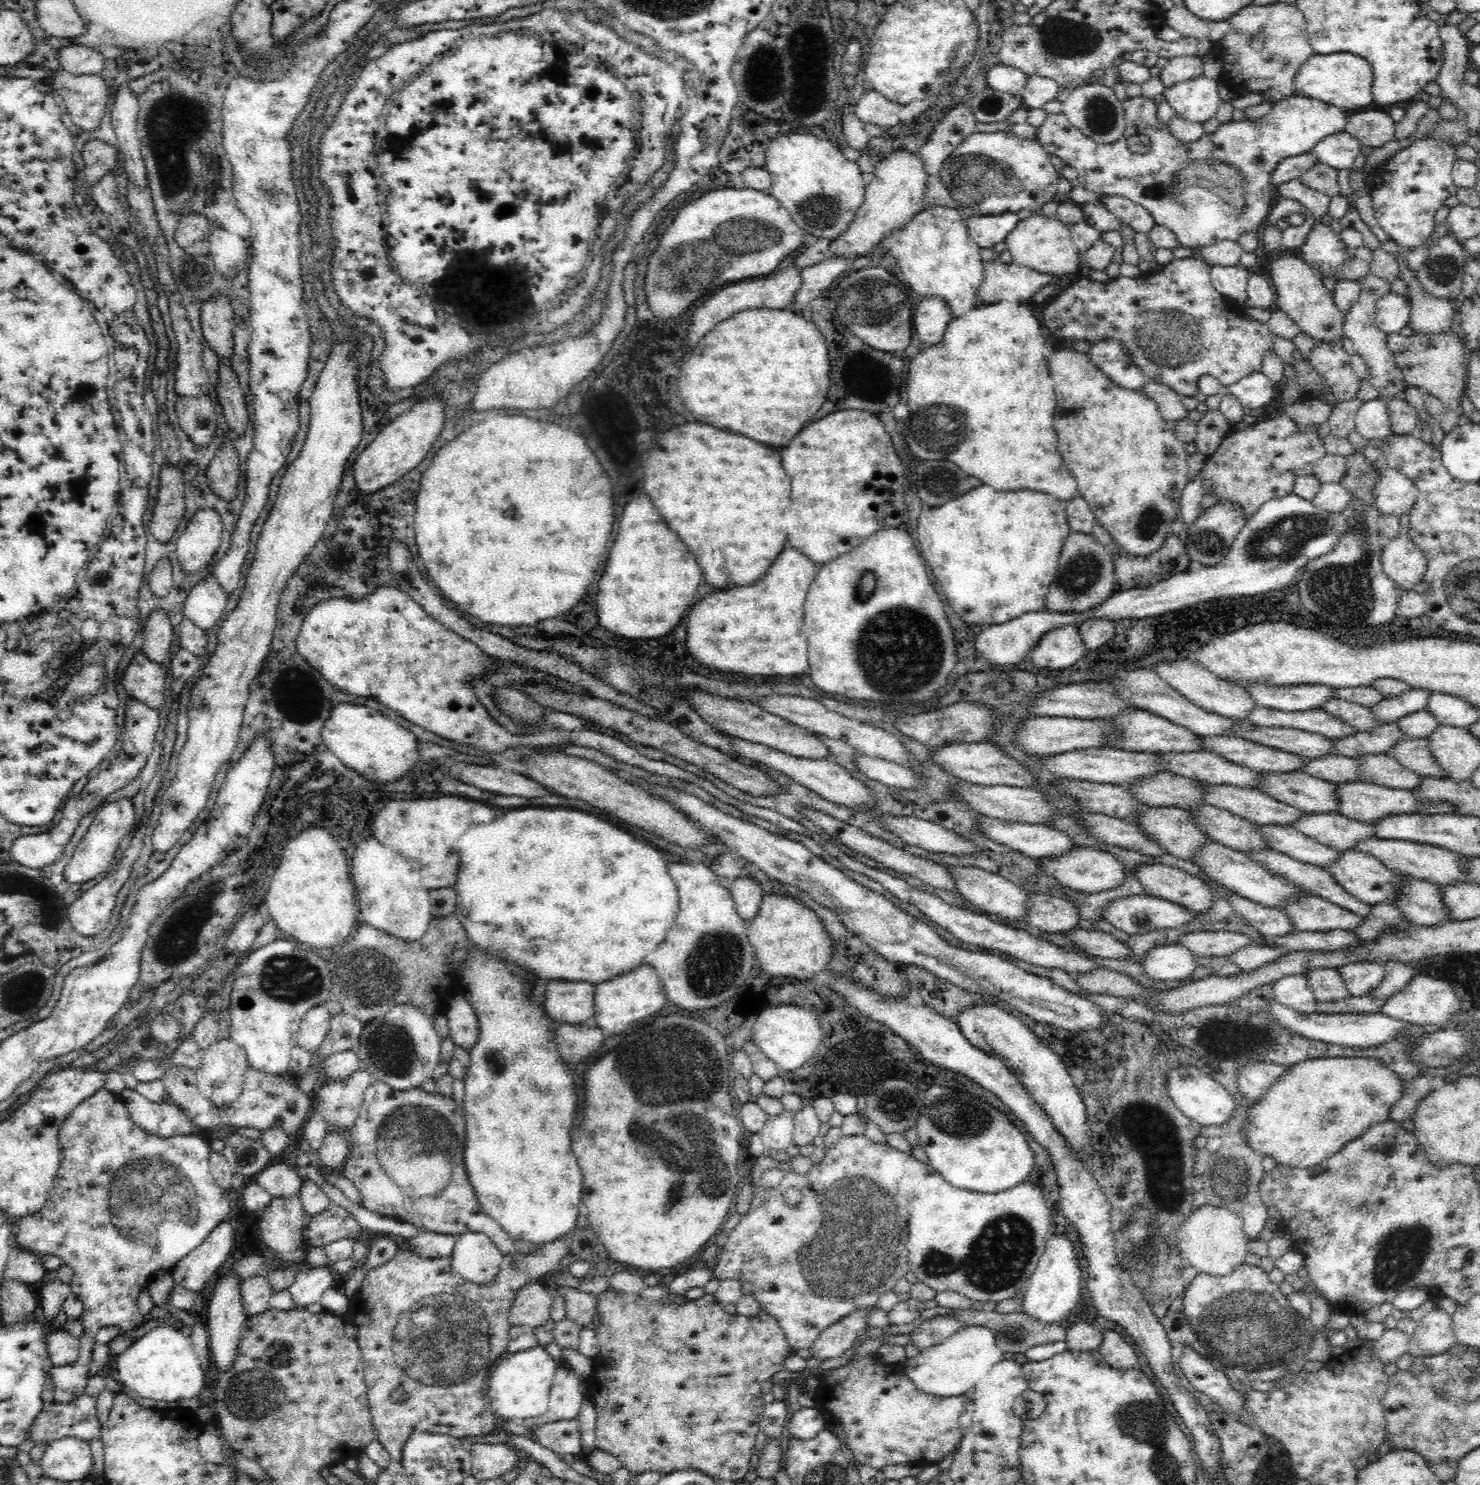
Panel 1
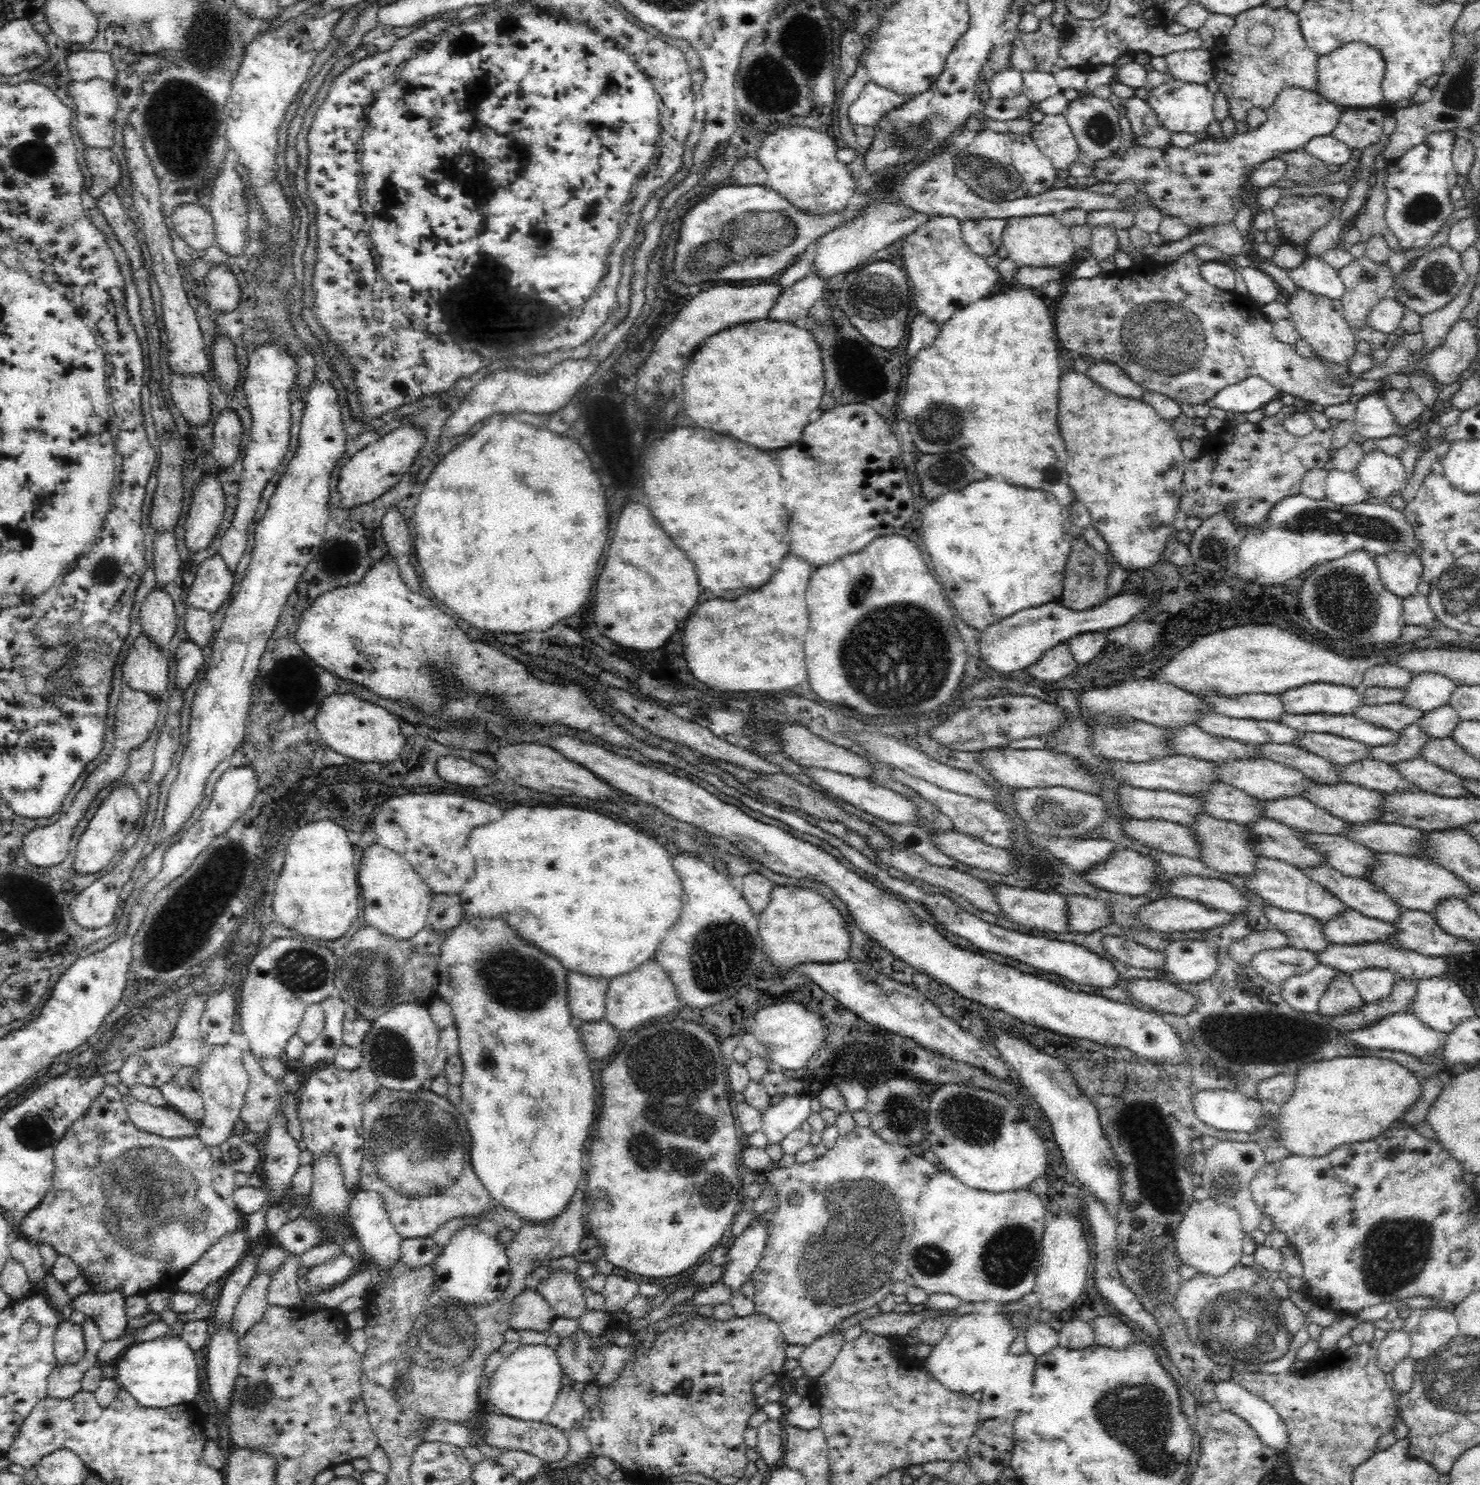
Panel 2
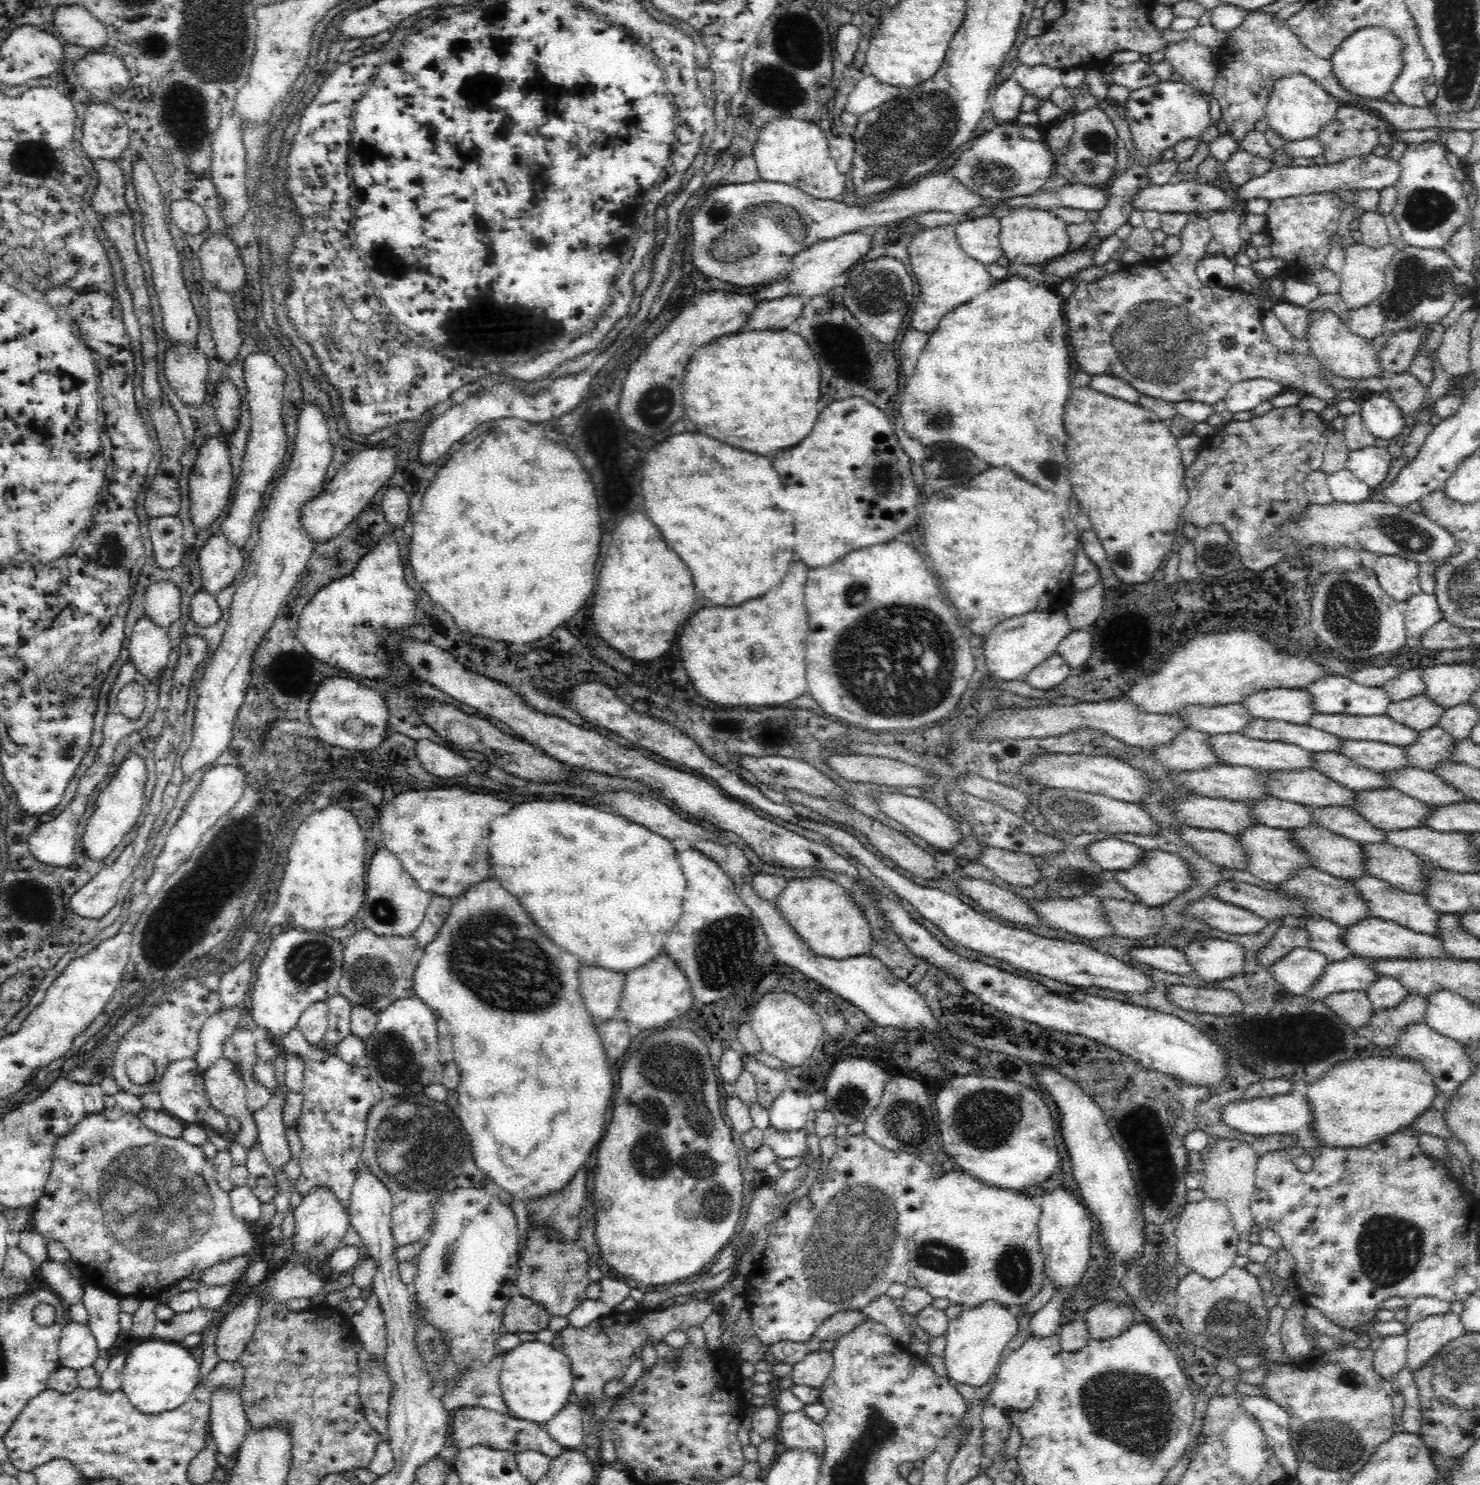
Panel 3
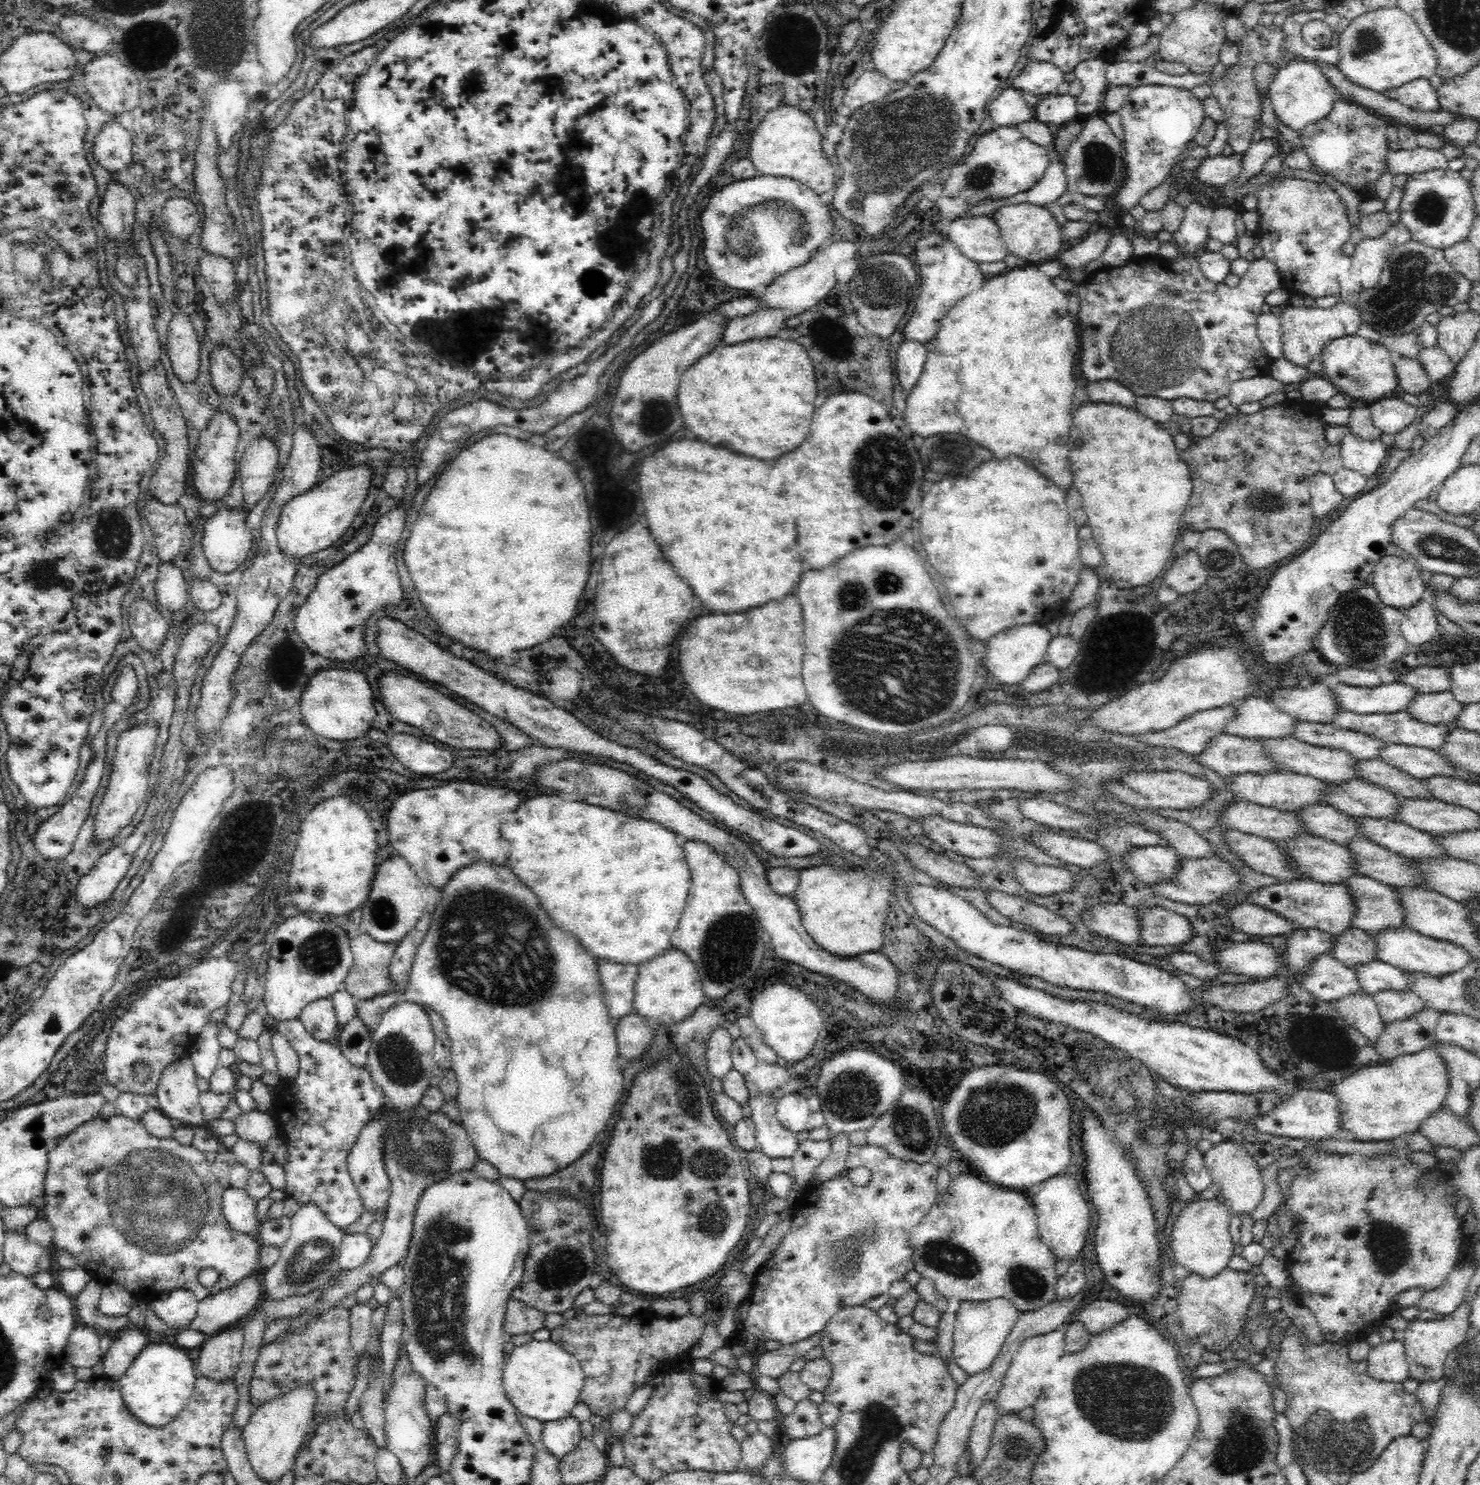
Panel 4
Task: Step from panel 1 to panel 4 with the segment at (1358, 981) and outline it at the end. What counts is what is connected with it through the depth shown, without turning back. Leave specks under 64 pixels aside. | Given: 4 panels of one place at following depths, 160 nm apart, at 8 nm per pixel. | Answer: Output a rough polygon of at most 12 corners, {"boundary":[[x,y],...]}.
{"boundary":[[1378,990],[1372,997],[1385,1024],[1425,1007],[1410,990]]}

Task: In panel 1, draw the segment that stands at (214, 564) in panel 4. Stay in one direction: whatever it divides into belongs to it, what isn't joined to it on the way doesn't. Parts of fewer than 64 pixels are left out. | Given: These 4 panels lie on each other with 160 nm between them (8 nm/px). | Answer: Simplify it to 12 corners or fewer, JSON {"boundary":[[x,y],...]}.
{"boundary":[[216,577],[196,583],[183,614],[206,632],[224,616],[228,595]]}

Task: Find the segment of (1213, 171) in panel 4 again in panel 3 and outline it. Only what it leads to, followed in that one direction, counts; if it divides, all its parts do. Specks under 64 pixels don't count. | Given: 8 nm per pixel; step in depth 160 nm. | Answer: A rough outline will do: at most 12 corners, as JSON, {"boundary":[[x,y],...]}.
{"boundary":[[1238,149],[1225,174],[1242,186],[1272,170],[1272,161]]}

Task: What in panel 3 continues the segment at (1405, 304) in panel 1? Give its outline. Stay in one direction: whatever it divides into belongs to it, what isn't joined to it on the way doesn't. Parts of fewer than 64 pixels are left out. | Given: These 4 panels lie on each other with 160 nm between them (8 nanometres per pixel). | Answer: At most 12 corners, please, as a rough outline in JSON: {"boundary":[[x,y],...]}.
{"boundary":[[1374,301],[1351,311],[1343,322],[1352,333],[1371,340],[1387,320]]}

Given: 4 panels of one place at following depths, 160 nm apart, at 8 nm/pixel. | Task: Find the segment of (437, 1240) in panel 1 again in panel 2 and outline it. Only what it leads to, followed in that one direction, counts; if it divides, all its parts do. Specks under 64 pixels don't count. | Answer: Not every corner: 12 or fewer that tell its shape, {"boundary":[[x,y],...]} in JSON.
{"boundary":[[431,1236],[402,1239],[400,1261],[431,1264],[442,1250]]}

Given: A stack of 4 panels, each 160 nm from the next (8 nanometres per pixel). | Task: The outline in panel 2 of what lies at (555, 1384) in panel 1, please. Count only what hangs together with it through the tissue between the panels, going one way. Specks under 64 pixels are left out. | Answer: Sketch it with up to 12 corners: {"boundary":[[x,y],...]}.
{"boundary":[[572,1385],[561,1386],[545,1422],[564,1432],[588,1409]]}

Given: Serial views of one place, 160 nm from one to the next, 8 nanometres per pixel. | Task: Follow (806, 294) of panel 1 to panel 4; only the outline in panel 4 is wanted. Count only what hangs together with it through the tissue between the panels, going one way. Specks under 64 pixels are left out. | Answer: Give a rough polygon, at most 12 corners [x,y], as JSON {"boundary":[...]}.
{"boundary":[[781,309],[730,319],[724,345],[776,337],[788,316]]}

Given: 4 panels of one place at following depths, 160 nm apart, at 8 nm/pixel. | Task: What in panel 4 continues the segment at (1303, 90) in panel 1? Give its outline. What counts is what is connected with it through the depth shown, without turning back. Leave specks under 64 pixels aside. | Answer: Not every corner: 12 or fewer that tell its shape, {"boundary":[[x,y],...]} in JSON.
{"boundary":[[1407,11],[1352,19],[1336,65],[1383,94],[1434,74],[1431,43]]}

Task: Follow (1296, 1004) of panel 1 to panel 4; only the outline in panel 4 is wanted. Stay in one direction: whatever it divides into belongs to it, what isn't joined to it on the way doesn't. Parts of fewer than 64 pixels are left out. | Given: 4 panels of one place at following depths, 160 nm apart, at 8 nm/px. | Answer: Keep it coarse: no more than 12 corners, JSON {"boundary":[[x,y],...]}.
{"boundary":[[1380,960],[1356,964],[1360,990],[1409,990],[1406,975]]}

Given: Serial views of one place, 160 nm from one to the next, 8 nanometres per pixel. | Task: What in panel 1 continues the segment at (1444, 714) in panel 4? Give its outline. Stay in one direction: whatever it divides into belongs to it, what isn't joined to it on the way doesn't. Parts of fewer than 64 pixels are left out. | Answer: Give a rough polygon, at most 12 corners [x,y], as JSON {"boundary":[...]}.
{"boundary":[[1338,699],[1319,708],[1357,730],[1380,725],[1370,709]]}

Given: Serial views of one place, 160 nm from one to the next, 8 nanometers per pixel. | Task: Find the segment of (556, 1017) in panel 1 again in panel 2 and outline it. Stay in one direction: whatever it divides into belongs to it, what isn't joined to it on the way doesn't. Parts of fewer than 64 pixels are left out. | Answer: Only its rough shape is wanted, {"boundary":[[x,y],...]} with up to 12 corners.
{"boundary":[[568,972],[573,1019],[604,1020],[604,977]]}

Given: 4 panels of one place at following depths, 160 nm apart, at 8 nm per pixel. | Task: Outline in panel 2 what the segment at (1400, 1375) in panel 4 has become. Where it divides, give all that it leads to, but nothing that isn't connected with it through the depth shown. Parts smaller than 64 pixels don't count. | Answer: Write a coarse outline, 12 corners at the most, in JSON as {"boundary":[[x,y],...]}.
{"boundary":[[1386,1327],[1377,1365],[1385,1372],[1409,1356],[1410,1333]]}

